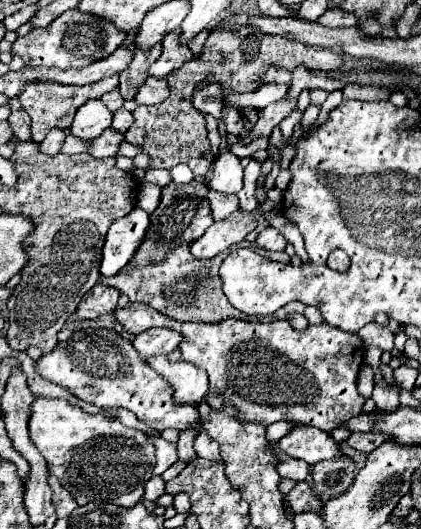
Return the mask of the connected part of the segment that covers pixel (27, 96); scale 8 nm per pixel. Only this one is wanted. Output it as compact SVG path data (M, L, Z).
M118 74L102 78L100 82L86 84L86 86L62 86L62 84L54 84L54 82L34 82L34 84L26 86L26 90L22 94L18 94L18 100L22 102L22 108L32 118L32 140L42 142L44 136L48 134L48 130L54 126L58 126L58 128L70 126L74 112L82 104L86 104L92 98L102 98L102 94L116 90L116 88L118 88Z

